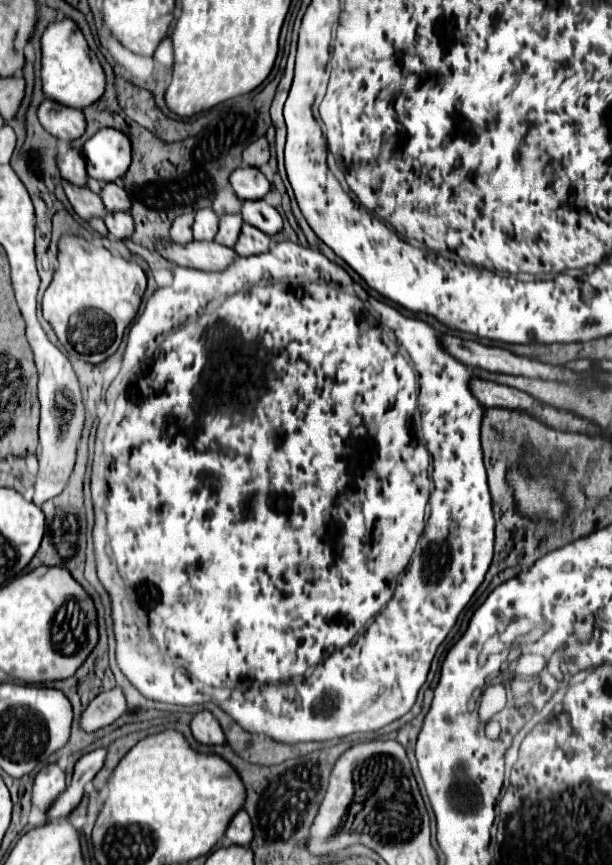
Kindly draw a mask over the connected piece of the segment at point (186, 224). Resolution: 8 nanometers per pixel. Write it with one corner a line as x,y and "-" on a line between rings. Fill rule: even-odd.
187,212
176,217
170,228
170,238
172,238
172,240
178,240
178,242
190,242
190,240
193,240
193,223
193,212

